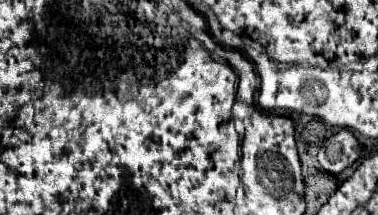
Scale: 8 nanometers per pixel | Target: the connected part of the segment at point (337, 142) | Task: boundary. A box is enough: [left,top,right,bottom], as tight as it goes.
[319,130,359,174]

